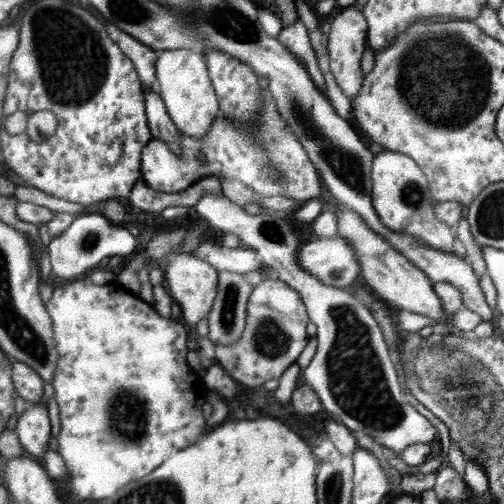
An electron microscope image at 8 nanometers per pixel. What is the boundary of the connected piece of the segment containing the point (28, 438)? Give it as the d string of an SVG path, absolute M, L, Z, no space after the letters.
M39 400L35 404L30 404L30 408L18 419L13 419L13 422L23 449L36 458L43 458L51 441L51 422L45 401Z

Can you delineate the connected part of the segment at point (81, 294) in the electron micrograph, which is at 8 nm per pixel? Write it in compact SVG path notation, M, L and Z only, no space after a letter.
M88 276L72 282L72 284L56 288L52 298L45 306L46 312L50 314L52 319L53 340L56 342L56 352L58 352L57 367L51 382L55 390L54 398L59 408L58 418L61 424L56 452L60 453L60 456L65 460L70 484L72 484L72 490L74 490L76 496L80 496L84 500L86 498L110 498L118 492L118 488L130 484L132 480L144 478L156 466L160 466L166 460L170 448L182 450L190 444L196 444L198 438L202 438L202 434L206 432L206 428L204 428L206 420L204 420L204 414L202 414L202 404L206 402L208 390L205 388L202 378L188 366L186 360L186 355L189 352L186 346L188 332L181 322L158 316L152 305L142 301L138 295L122 288L118 281L110 283L110 285L99 286L93 284Z

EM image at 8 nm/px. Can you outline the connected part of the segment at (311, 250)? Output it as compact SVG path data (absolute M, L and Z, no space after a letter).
M339 235L304 244L295 257L306 273L330 287L348 289L361 272L352 247Z

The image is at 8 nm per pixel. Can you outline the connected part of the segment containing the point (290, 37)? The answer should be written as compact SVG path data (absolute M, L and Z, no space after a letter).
M298 19L293 25L288 26L278 39L284 48L293 52L302 61L308 76L314 81L318 90L324 92L327 89L325 79L319 70L317 54L312 48L307 28L304 27L303 22Z

